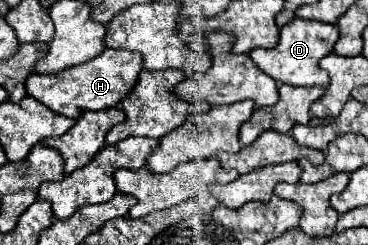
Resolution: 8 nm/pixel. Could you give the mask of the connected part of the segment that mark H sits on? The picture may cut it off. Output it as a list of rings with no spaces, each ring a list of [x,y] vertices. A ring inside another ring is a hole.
[[[105,49],[93,61],[65,69],[61,73],[53,75],[31,73],[27,77],[27,93],[39,99],[43,105],[47,105],[51,111],[77,119],[83,111],[99,111],[115,107],[137,85],[141,71],[143,71],[143,59],[139,53],[125,49]]]

